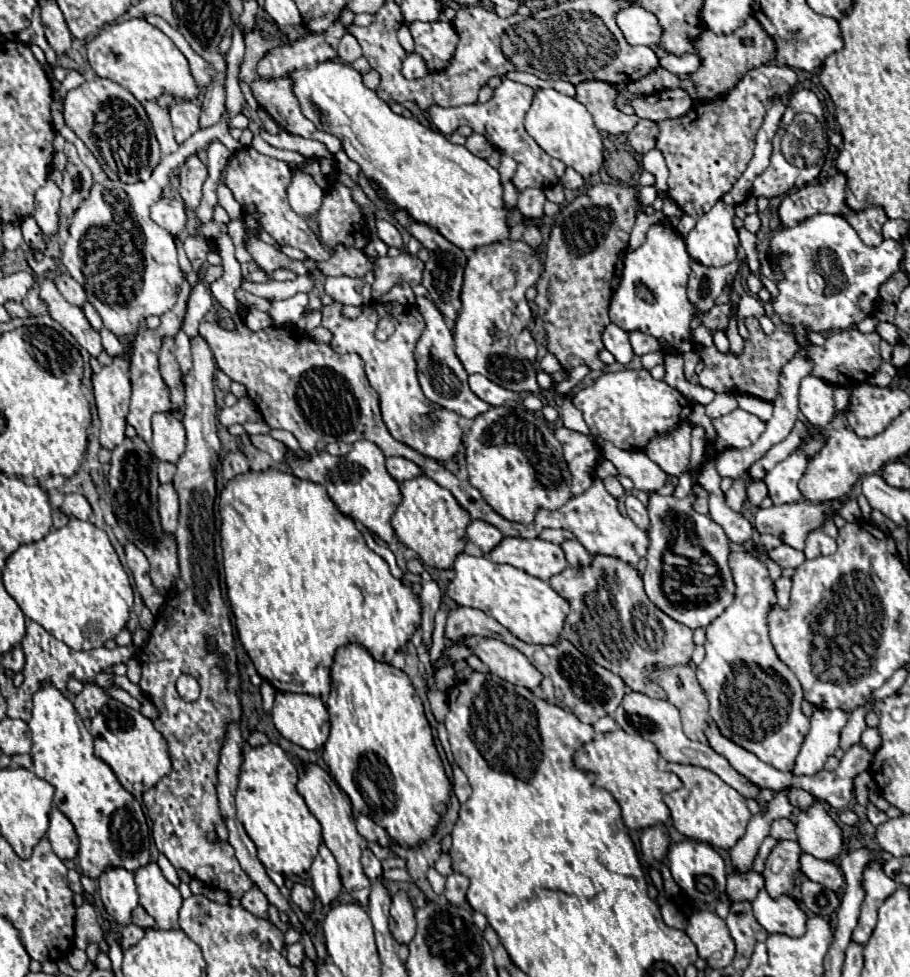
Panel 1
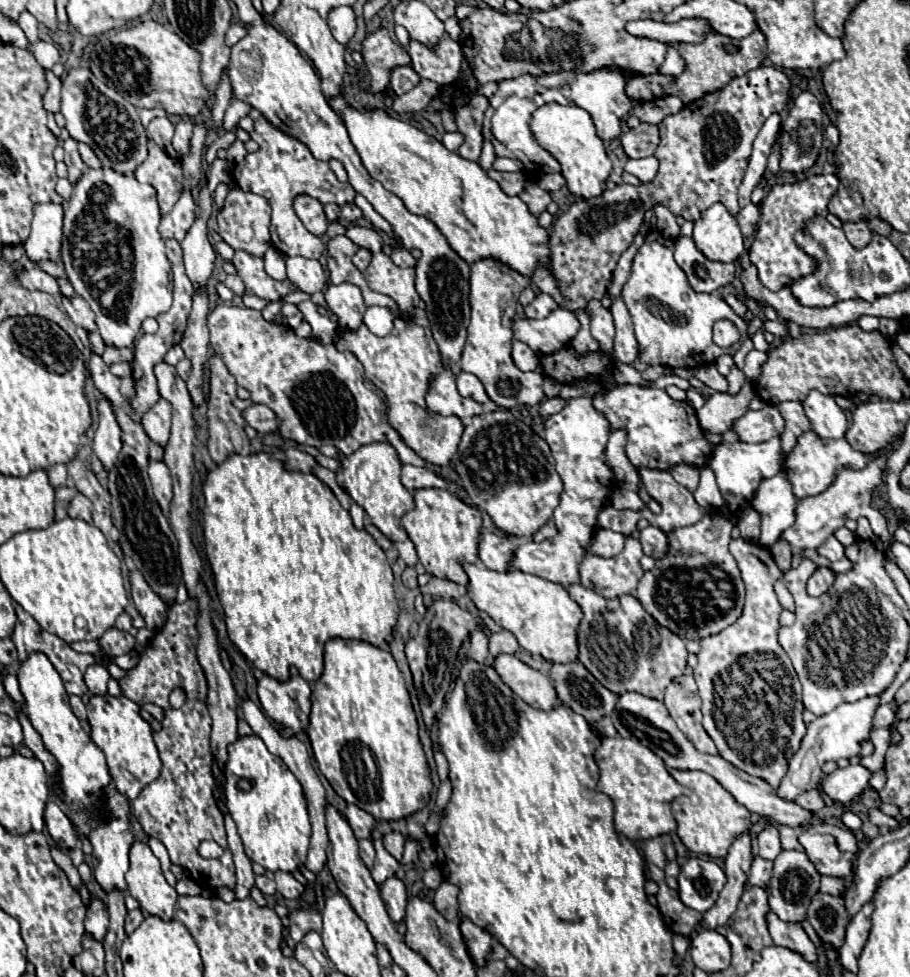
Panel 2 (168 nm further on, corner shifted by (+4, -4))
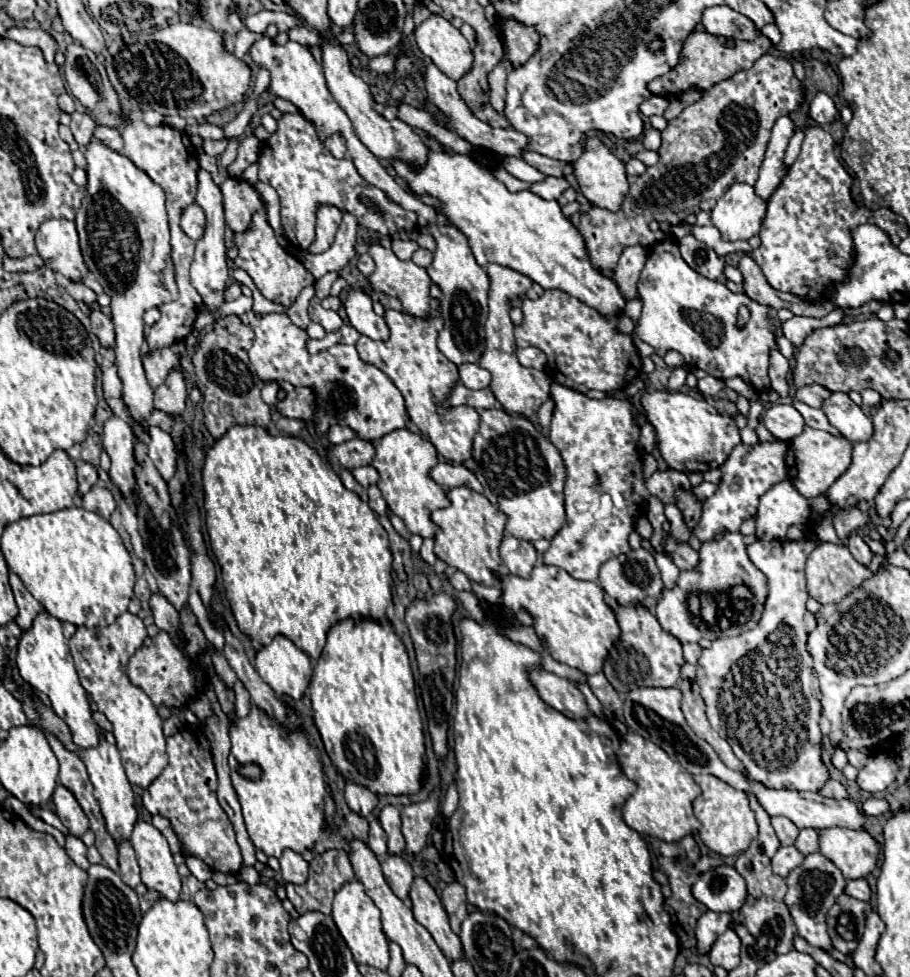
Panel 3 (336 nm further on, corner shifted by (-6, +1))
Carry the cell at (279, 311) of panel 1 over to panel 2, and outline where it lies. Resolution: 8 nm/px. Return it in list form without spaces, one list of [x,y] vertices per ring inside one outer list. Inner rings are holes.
[[[306,300],[300,304],[300,312],[304,314],[306,322],[312,326],[312,335],[314,338],[320,340],[322,344],[330,344],[334,342],[334,338],[340,334],[340,328],[336,330],[336,322],[332,322],[328,316],[322,316],[318,314],[316,310],[316,304]]]

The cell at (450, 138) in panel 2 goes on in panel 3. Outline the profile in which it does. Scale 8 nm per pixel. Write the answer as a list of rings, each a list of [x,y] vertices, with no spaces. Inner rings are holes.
[[[434,63],[424,69],[424,83],[426,83],[428,99],[448,117],[448,121],[452,125],[452,131],[458,137],[466,139],[474,147],[490,149],[490,151],[496,151],[500,155],[514,155],[514,157],[520,157],[522,155],[524,145],[526,145],[526,137],[522,133],[518,133],[516,129],[512,129],[512,127],[508,127],[508,129],[494,129],[488,123],[476,119],[476,115],[472,115],[472,111],[468,111],[468,105],[464,103],[464,99],[460,99],[460,93],[456,91],[456,81],[448,79]]]

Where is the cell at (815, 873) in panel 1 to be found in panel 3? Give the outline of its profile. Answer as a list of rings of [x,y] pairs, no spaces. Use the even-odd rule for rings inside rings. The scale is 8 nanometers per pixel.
[[[848,879],[844,893],[854,897],[854,899],[860,899],[860,901],[868,901],[870,899],[870,887],[868,887],[866,879]]]

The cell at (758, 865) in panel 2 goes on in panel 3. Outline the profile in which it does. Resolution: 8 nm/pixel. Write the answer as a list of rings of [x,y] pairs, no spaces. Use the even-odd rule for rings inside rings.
[[[780,847],[772,857],[772,871],[780,877],[786,877],[794,867],[802,863],[804,855],[796,847]]]

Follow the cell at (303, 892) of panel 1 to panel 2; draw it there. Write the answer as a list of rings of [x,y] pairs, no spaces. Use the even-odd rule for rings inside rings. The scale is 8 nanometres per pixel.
[[[274,872],[274,882],[276,882],[276,888],[278,892],[288,898],[288,900],[298,900],[298,896],[302,896],[302,884],[290,874],[290,872]]]

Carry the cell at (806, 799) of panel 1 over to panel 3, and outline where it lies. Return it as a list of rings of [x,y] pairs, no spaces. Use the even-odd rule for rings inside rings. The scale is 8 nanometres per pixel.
[[[828,779],[828,783],[818,793],[824,797],[832,797],[832,799],[846,799],[848,797],[844,785],[840,781],[832,781],[832,779]]]

